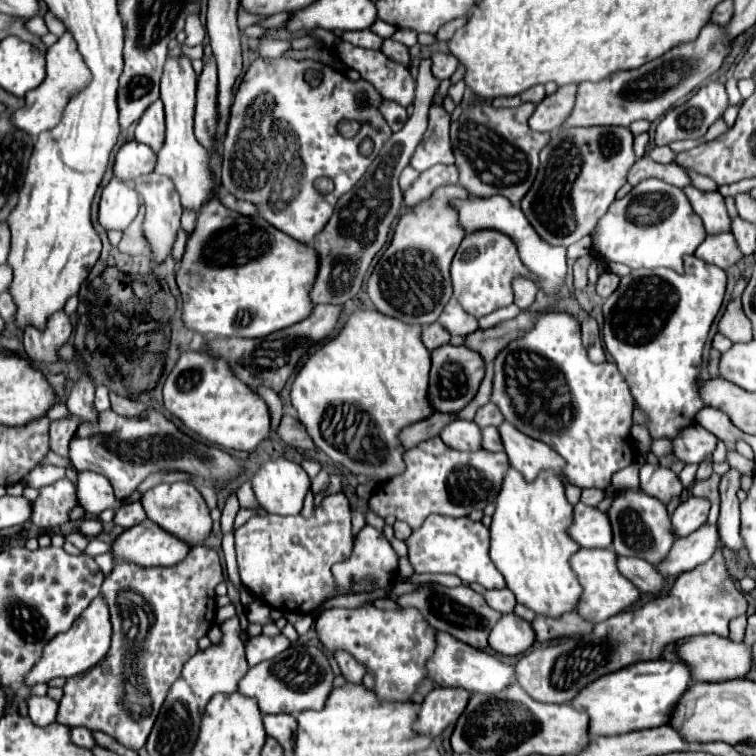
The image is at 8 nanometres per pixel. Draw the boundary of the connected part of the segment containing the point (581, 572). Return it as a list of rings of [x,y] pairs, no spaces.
[[[582,548],[570,558],[570,566],[572,566],[574,574],[578,576],[580,586],[584,588],[576,612],[592,624],[602,622],[602,620],[618,614],[620,610],[632,606],[640,598],[638,588],[618,572],[614,558],[616,558],[616,552],[612,548],[606,548],[606,550],[598,550],[598,548],[596,550],[586,550],[586,548]]]

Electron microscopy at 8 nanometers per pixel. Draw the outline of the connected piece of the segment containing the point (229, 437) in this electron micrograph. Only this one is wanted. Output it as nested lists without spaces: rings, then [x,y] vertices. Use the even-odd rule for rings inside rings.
[[[184,352],[168,374],[164,384],[164,408],[180,418],[188,430],[220,448],[250,452],[268,438],[270,432],[270,412],[264,400],[252,390],[246,390],[222,362],[210,362],[206,354],[198,352]]]

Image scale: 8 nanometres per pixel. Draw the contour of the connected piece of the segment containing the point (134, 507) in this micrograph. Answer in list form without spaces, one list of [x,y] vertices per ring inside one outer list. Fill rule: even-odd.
[[[130,502],[126,506],[120,506],[114,516],[114,522],[120,524],[122,528],[132,528],[144,520],[146,520],[146,514],[144,514],[144,508],[140,502]]]

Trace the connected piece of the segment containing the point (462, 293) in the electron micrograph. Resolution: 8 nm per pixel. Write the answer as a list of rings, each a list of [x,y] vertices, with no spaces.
[[[480,230],[470,236],[464,236],[450,266],[454,298],[468,314],[476,318],[482,318],[498,308],[512,304],[510,282],[512,278],[516,278],[516,274],[530,278],[522,262],[518,262],[514,242],[510,242],[510,238],[506,238],[504,234],[494,234],[494,230]]]

